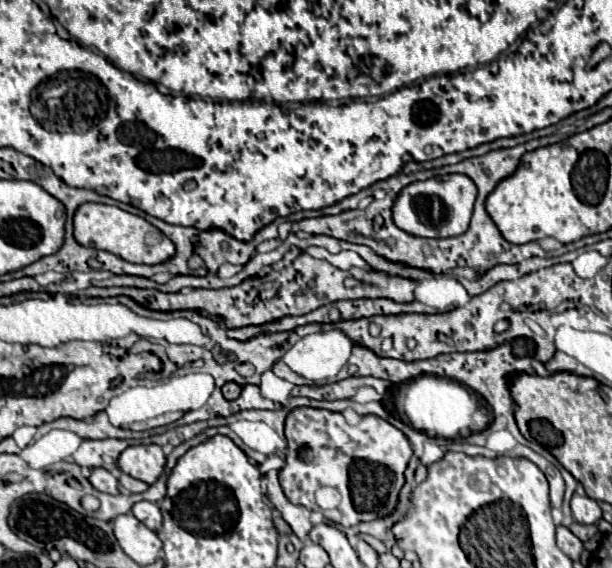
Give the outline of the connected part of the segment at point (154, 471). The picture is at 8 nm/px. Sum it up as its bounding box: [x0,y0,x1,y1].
[118,444,164,484]

